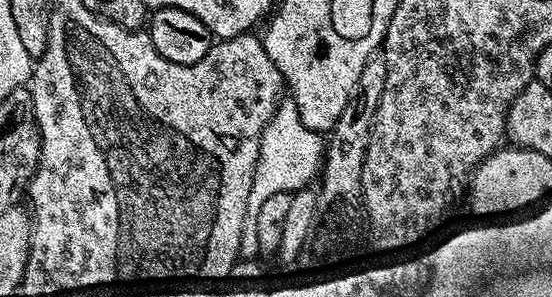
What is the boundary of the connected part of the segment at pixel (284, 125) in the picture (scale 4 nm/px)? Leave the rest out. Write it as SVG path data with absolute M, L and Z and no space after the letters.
M290 97L281 98L276 111L264 124L264 132L260 138L258 161L254 169L254 181L250 189L249 204L258 205L270 193L287 191L295 193L303 188L312 174L317 174L322 163L326 143L321 132L312 131L302 125L302 117L298 117L296 103Z

